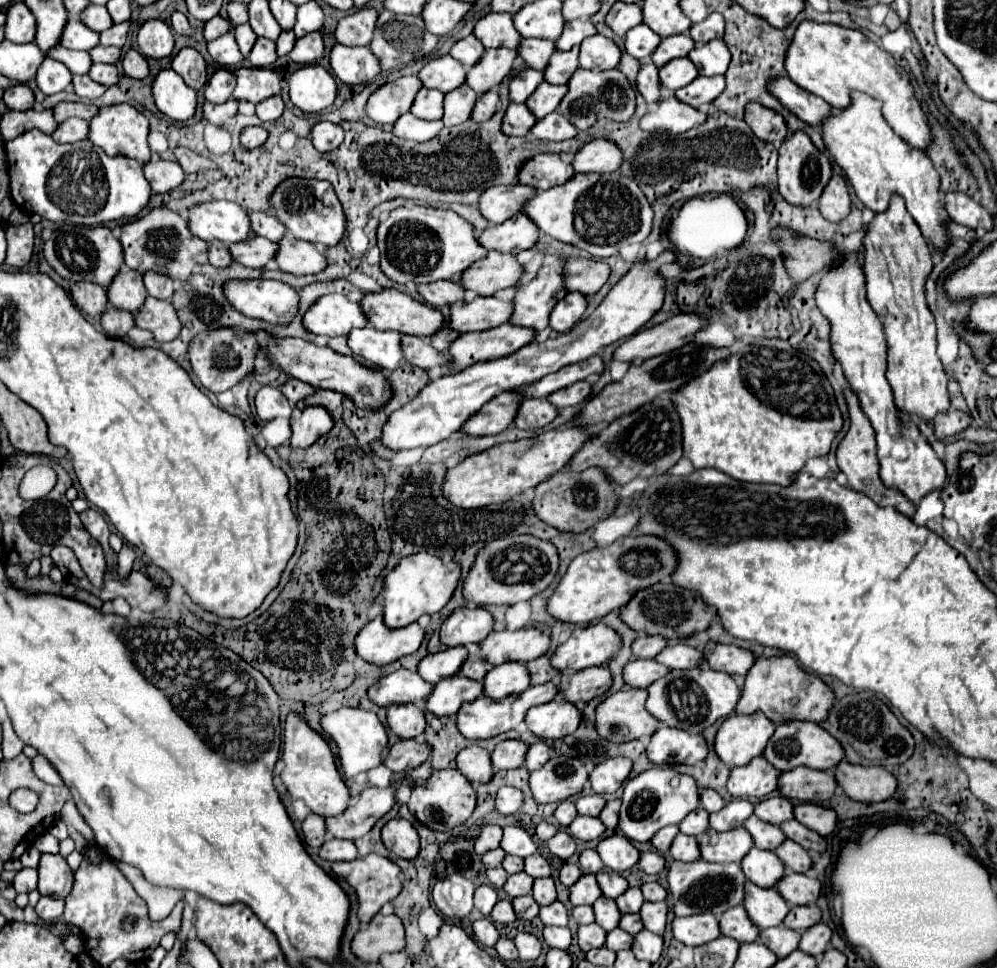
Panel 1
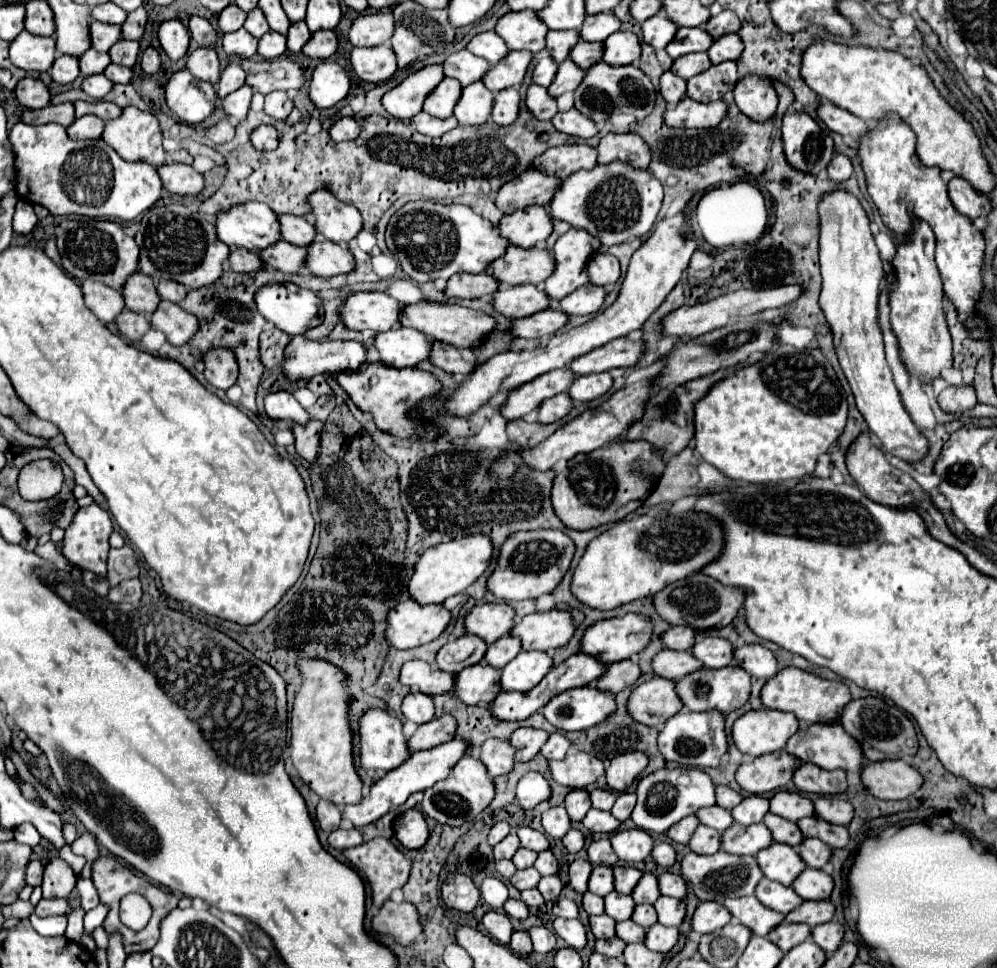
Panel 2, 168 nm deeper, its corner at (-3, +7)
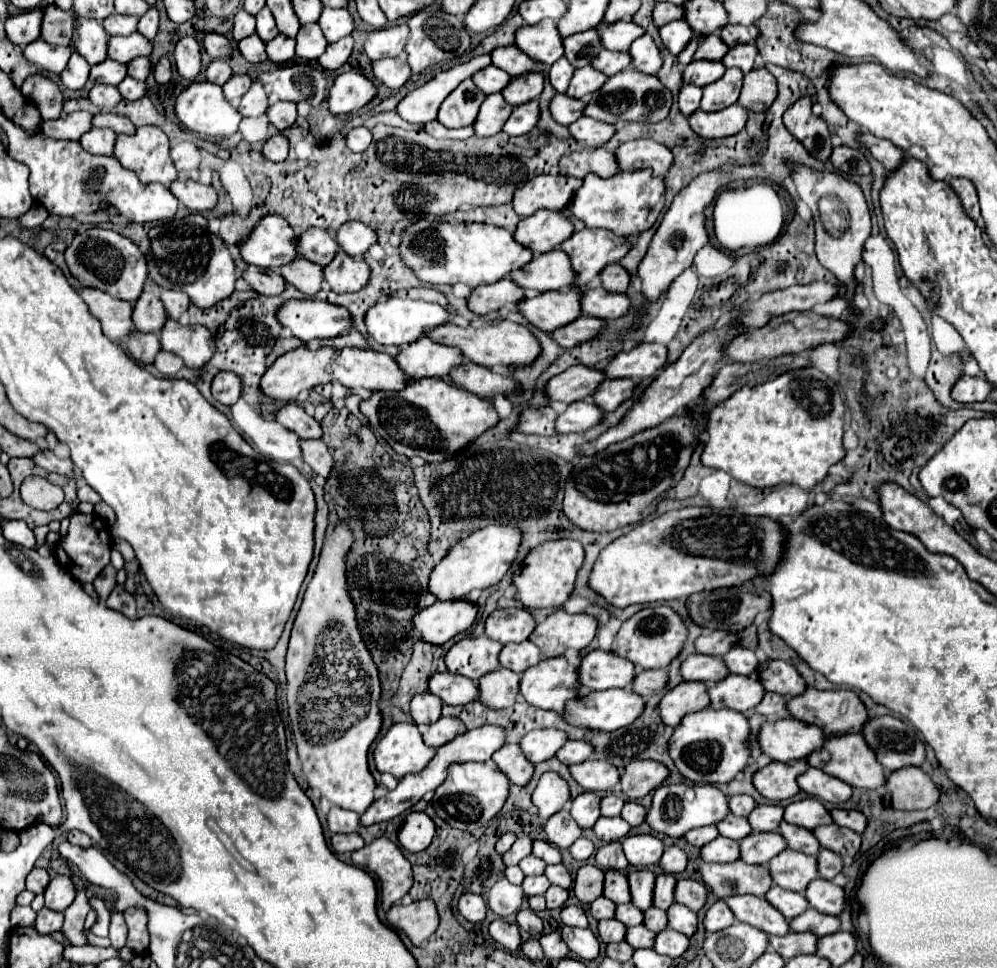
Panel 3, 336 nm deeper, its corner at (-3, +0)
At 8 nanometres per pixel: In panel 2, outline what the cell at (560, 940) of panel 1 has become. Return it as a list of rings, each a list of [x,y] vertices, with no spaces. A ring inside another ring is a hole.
[[[555,918],[553,920],[555,934],[561,936],[571,948],[581,950],[587,944],[587,930],[581,924],[581,920],[565,920],[565,918]]]

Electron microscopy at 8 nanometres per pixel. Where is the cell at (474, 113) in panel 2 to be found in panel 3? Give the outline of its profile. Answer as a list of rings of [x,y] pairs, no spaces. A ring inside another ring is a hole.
[[[501,93],[487,95],[485,101],[479,107],[479,115],[473,123],[477,137],[491,137],[501,131],[503,123],[507,121],[507,115],[511,113],[511,105],[503,101]]]

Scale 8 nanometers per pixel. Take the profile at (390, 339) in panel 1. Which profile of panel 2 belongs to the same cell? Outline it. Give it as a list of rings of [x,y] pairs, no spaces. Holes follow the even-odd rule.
[[[395,326],[387,332],[377,334],[375,348],[381,356],[381,362],[385,362],[385,366],[407,368],[429,360],[433,342],[435,342],[433,338],[429,338],[419,330]]]

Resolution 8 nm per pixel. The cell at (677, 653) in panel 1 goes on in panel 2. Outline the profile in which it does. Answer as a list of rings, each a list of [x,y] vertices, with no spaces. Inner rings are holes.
[[[703,638],[691,648],[693,656],[699,658],[707,668],[723,668],[731,666],[735,662],[733,656],[733,646],[725,638]]]

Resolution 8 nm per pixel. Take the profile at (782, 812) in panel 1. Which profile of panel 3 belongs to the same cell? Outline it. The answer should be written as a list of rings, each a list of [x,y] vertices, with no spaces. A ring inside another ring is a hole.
[[[803,799],[803,801],[793,801],[793,803],[789,803],[789,805],[785,807],[783,819],[785,819],[787,823],[799,825],[799,827],[809,829],[809,831],[813,831],[813,829],[819,827],[819,825],[829,825],[829,823],[833,823],[829,811],[825,809],[825,805],[823,805],[819,799]]]

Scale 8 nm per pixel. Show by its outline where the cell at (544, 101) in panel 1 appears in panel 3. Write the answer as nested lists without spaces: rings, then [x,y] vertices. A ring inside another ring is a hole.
[[[591,65],[575,69],[569,89],[567,89],[567,95],[573,99],[583,99],[583,97],[591,95],[593,91],[597,91],[597,87],[603,85],[605,81],[607,81],[607,77],[595,69],[591,69]]]

